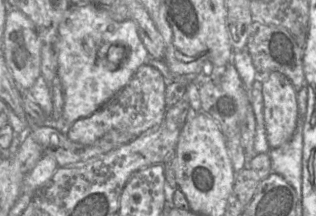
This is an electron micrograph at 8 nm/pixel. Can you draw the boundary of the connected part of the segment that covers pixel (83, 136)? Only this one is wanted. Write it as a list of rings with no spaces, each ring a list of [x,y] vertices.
[[[143,64],[135,72],[129,83],[109,102],[92,115],[75,121],[67,137],[82,145],[91,145],[112,129],[128,131],[133,137],[164,123],[167,112],[165,92],[167,82],[162,73],[148,64]]]

